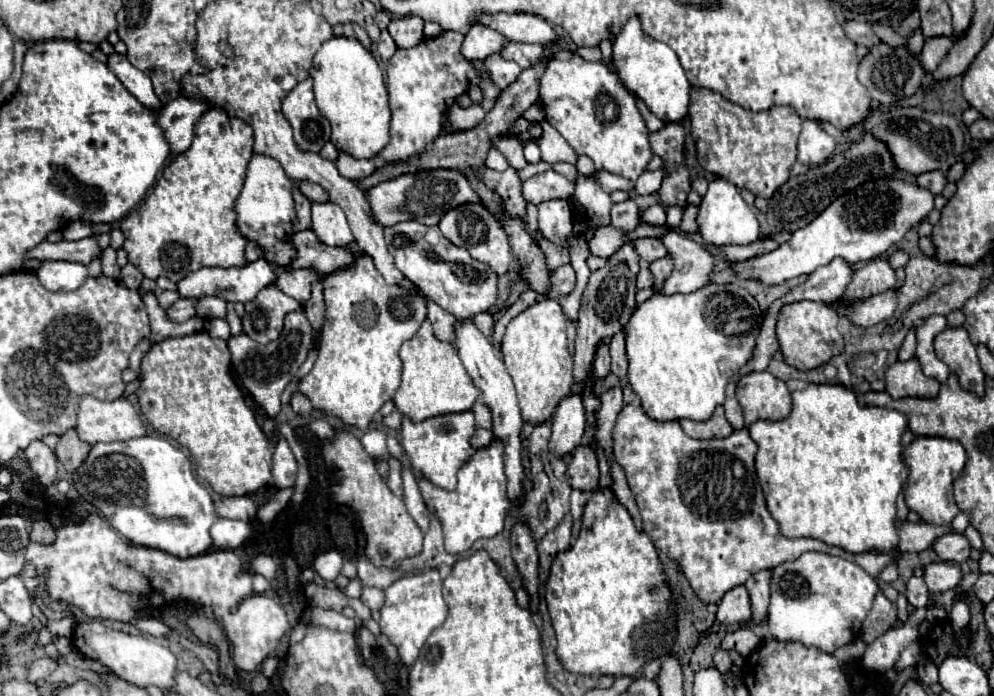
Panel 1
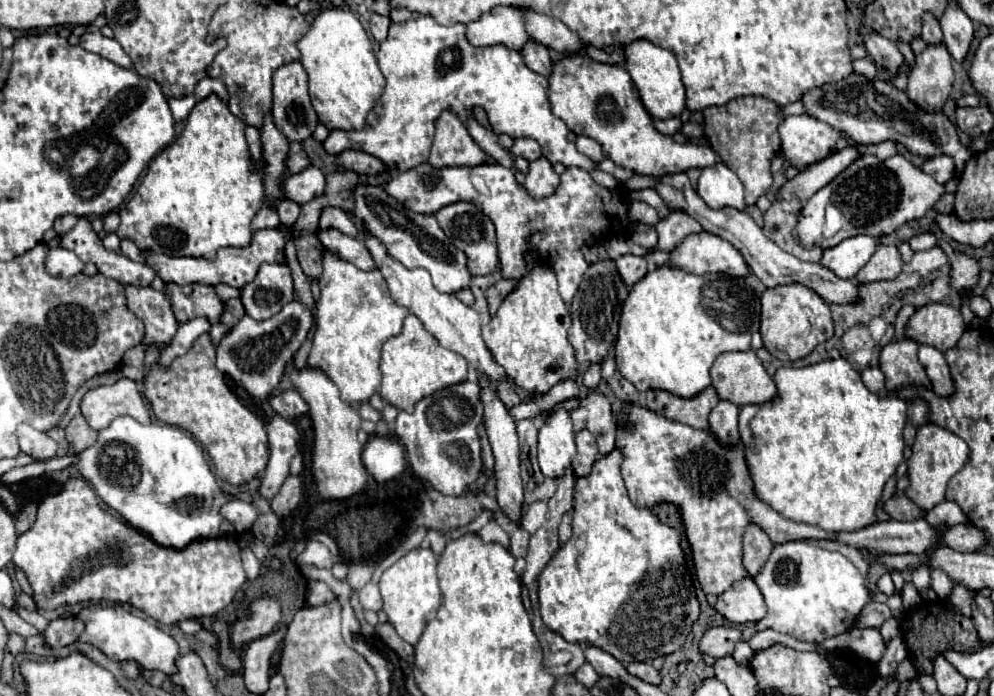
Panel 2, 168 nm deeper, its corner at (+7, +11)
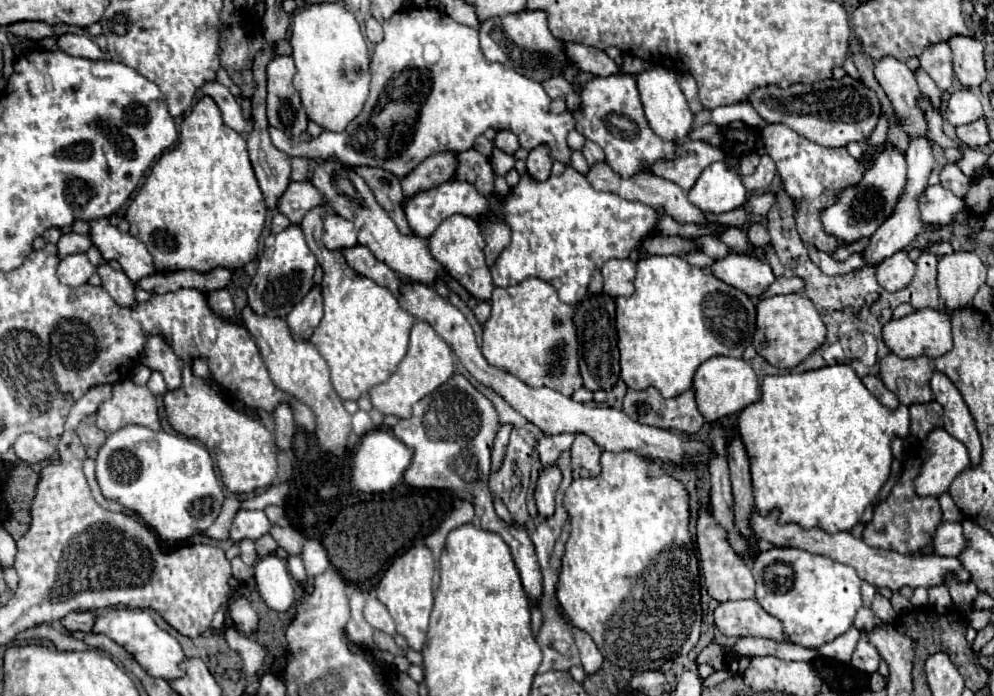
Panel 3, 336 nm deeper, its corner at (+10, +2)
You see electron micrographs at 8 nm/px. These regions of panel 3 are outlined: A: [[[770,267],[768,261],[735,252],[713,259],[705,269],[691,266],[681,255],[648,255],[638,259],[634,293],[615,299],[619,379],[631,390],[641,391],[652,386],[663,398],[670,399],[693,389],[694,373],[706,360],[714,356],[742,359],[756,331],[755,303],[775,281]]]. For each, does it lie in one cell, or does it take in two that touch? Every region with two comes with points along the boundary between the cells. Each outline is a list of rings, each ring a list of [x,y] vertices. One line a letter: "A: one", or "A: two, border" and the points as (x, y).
A: two, border (704, 269), (711, 272), (721, 281), (734, 285), (755, 302)

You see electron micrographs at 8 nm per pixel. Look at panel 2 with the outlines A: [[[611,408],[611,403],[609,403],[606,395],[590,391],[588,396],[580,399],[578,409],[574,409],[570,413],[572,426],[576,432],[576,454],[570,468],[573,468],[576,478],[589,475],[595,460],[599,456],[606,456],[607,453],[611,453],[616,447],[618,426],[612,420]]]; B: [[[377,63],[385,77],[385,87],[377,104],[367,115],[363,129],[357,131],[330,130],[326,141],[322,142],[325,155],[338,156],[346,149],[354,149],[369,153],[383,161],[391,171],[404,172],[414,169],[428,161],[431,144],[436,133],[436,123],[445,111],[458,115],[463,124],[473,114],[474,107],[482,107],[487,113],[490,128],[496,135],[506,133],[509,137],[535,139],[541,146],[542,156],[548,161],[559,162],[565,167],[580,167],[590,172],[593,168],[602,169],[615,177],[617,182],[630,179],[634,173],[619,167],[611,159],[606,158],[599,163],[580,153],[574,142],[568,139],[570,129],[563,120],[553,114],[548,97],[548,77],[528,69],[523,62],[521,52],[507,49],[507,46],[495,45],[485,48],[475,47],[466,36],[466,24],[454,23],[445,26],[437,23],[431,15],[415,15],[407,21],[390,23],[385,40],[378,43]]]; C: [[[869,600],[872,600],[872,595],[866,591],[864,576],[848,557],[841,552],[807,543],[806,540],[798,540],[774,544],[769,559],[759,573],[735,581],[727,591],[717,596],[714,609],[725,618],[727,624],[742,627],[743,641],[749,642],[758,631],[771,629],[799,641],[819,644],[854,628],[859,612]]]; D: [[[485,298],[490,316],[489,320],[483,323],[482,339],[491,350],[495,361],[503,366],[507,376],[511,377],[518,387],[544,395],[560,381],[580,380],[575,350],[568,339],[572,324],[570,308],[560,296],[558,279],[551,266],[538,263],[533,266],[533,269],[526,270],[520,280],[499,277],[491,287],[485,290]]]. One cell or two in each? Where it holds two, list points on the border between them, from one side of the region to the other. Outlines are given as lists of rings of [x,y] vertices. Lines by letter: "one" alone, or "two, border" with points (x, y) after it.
A: two, border (576, 432), (579, 429), (585, 428), (594, 437), (599, 455)
B: one
C: two, border (752, 576), (762, 594), (766, 612), (760, 619), (746, 623), (742, 627)
D: two, border (518, 280), (515, 286), (502, 299), (496, 311), (490, 316)

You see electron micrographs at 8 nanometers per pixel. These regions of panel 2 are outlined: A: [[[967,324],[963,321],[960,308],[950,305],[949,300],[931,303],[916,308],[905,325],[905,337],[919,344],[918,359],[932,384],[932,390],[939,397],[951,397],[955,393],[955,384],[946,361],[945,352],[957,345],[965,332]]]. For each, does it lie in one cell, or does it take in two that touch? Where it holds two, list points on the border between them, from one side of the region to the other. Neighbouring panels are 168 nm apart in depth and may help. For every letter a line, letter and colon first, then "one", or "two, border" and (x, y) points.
A: two, border (919, 345), (930, 345), (944, 353)

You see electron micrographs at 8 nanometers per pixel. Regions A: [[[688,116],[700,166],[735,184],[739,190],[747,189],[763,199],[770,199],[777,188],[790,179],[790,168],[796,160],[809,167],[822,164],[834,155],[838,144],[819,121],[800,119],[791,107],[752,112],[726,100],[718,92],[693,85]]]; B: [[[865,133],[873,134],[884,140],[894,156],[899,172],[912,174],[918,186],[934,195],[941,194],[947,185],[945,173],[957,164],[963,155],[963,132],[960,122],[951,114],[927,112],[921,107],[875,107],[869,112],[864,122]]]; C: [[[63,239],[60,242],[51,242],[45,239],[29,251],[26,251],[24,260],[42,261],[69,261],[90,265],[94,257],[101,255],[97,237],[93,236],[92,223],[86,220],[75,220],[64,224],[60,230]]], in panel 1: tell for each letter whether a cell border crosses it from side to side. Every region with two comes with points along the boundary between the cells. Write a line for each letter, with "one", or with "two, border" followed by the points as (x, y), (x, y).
A: two, border (803, 119), (796, 142), (797, 159)
B: two, border (944, 173), (939, 169), (933, 169), (919, 173), (913, 178)
C: two, border (93, 236), (76, 240), (63, 239)

